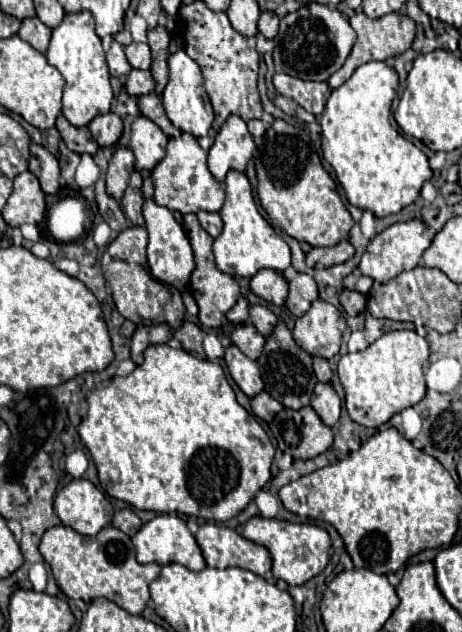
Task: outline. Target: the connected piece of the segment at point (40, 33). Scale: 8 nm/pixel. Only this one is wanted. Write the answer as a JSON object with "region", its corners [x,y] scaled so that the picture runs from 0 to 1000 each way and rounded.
{"region":[[[56,28],[48,32],[48,41],[43,41],[43,51],[39,57],[61,66],[69,76],[78,76],[82,82],[100,82],[104,70],[108,70],[108,54],[113,47],[104,41],[95,41],[82,28]]]}

